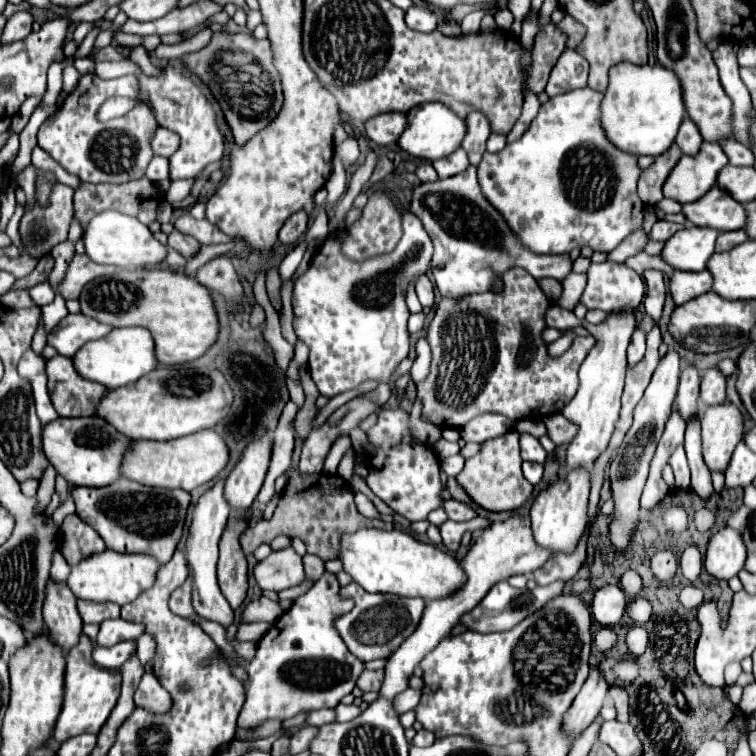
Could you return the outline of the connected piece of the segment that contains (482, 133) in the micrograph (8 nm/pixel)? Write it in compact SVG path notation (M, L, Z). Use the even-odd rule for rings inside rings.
M471 112L471 116L467 116L467 132L465 138L461 142L461 148L467 152L469 162L473 166L477 166L483 158L485 152L485 142L491 134L491 128L487 124L487 118L481 112Z

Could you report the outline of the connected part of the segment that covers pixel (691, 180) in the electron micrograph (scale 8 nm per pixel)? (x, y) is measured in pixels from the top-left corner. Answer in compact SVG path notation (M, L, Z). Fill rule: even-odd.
M703 142L695 156L681 156L663 184L663 196L677 200L679 204L699 200L709 188L713 188L719 170L727 166L723 148L715 142Z

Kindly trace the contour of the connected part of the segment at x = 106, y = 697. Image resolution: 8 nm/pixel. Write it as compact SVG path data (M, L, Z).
M81 634L79 642L67 652L65 668L65 700L61 714L55 724L55 740L61 744L71 736L91 732L97 734L105 720L109 718L121 690L121 672L119 670L105 670L97 666L91 658L93 640Z

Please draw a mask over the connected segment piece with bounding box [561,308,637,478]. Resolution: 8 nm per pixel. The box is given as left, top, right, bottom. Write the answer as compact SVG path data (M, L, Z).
M621 308L619 312L607 314L607 318L601 324L585 326L597 342L589 350L587 358L583 360L583 364L579 368L579 390L577 390L575 398L561 412L567 420L573 420L579 426L577 436L569 442L567 466L561 472L561 478L571 468L589 466L599 454L605 452L605 448L609 444L615 422L619 418L621 392L623 392L623 380L625 380L625 370L627 370L627 346L631 342L631 334L633 334L635 326L637 324L635 324L633 308Z

